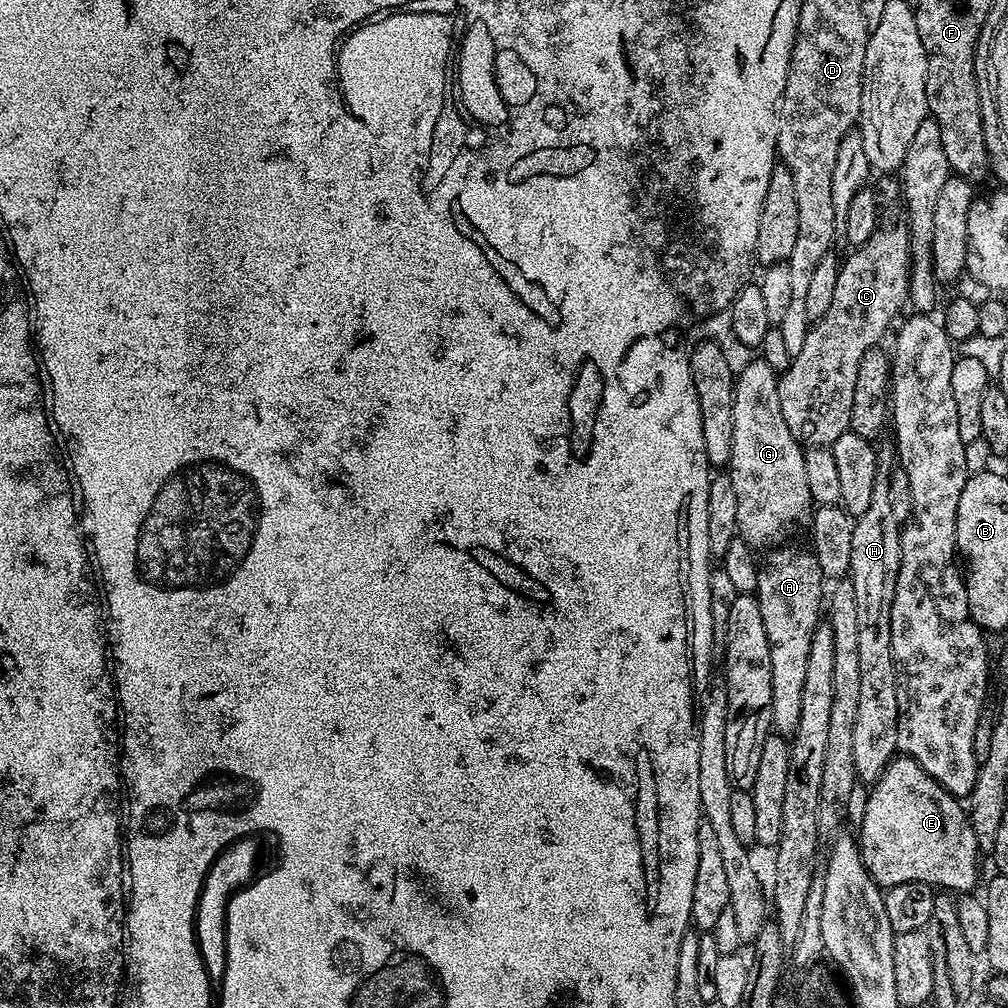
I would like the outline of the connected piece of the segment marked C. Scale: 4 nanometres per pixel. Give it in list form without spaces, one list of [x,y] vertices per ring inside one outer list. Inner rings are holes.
[[[881,223],[874,234],[870,234],[870,238],[865,244],[855,245],[851,249],[852,253],[847,257],[843,257],[840,265],[840,273],[838,274],[838,282],[834,286],[834,299],[830,302],[830,307],[826,309],[826,314],[815,317],[814,323],[809,327],[806,334],[806,343],[802,346],[802,350],[798,350],[798,354],[791,357],[791,364],[784,372],[778,376],[778,403],[782,406],[782,418],[786,418],[786,426],[790,426],[790,434],[794,434],[794,438],[800,441],[801,445],[811,446],[813,448],[827,448],[838,438],[842,438],[842,434],[850,429],[850,410],[854,407],[854,382],[858,382],[858,366],[862,362],[862,354],[866,354],[866,350],[877,347],[881,343],[880,339],[889,332],[893,327],[892,319],[900,312],[903,304],[909,303],[910,297],[908,287],[912,281],[912,240],[908,237],[909,225],[904,224],[888,224]]]

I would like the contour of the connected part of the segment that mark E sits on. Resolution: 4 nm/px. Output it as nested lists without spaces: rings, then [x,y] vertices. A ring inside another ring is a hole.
[[[900,754],[892,759],[871,785],[865,818],[858,829],[860,853],[874,882],[884,890],[902,882],[922,882],[952,894],[971,893],[975,889],[972,887],[980,880],[981,851],[965,805],[960,804],[963,803],[948,793],[933,776],[926,774],[914,758]]]

